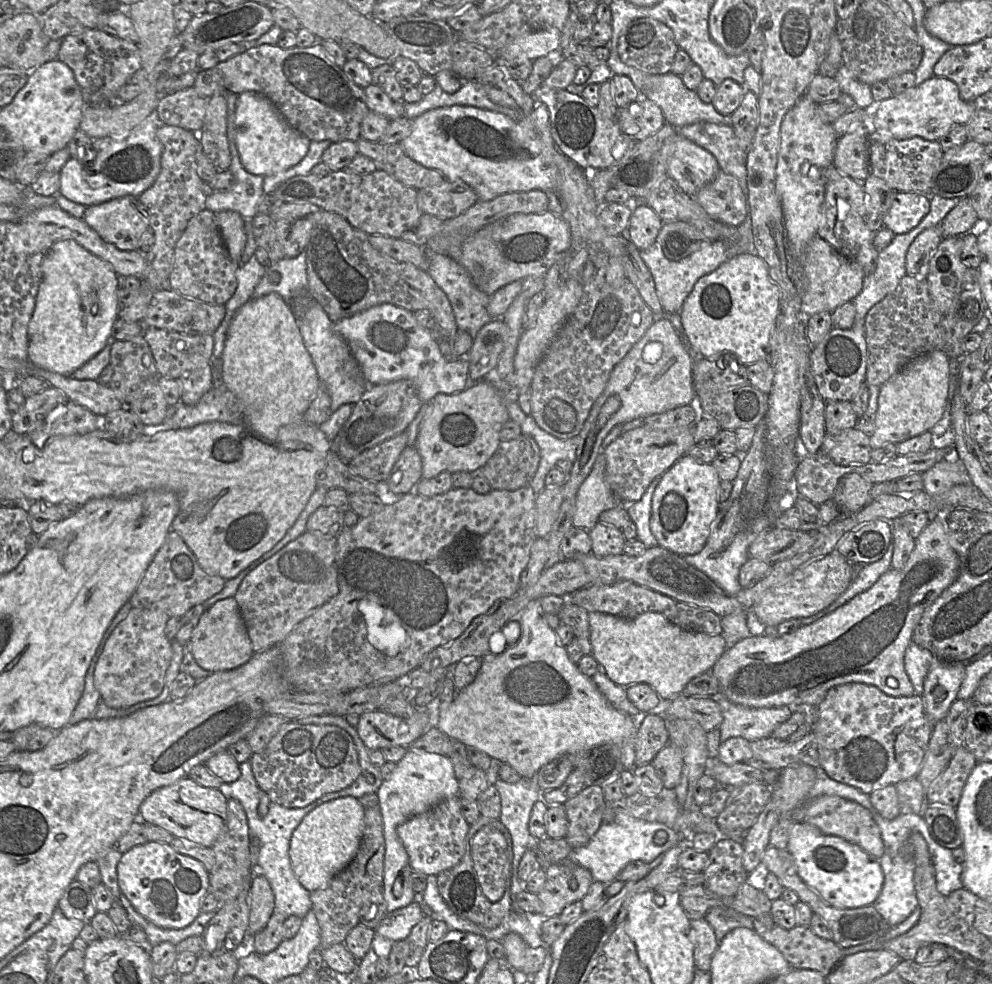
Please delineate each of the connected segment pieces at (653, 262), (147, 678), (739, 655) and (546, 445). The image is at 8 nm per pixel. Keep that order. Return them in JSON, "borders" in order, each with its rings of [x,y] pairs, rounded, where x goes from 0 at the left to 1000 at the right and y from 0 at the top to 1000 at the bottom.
{"borders":[[[[660,245],[655,252],[645,255],[645,260],[658,282],[670,318],[684,318],[704,284],[722,274],[735,262],[735,250],[729,245],[718,245],[685,265],[676,265]]],[[[133,618],[107,651],[96,681],[95,695],[111,720],[127,720],[157,709],[165,697],[173,669],[173,651],[166,643],[171,626],[158,618]]],[[[947,520],[943,527],[936,529],[934,535],[928,540],[927,544],[922,548],[922,555],[920,560],[908,578],[895,578],[876,599],[863,605],[857,611],[844,618],[839,623],[825,629],[824,631],[807,636],[797,644],[789,646],[756,646],[743,652],[737,659],[731,661],[726,667],[721,676],[718,678],[717,683],[722,688],[725,695],[725,704],[731,707],[736,713],[755,720],[782,720],[782,718],[795,718],[798,720],[805,717],[825,717],[832,709],[834,703],[841,697],[854,695],[854,694],[870,694],[884,698],[891,705],[898,708],[918,708],[921,706],[921,699],[917,693],[912,679],[911,679],[911,665],[912,661],[919,652],[919,644],[922,636],[926,632],[932,619],[941,613],[941,611],[956,597],[958,596],[966,584],[967,568],[956,551],[954,541],[952,539],[952,527],[957,520]]],[[[510,407],[510,414],[513,425],[523,431],[526,441],[535,443],[544,455],[543,475],[533,492],[542,502],[550,496],[550,483],[560,475],[563,468],[574,467],[579,470],[581,467],[585,443],[575,446],[560,445],[545,436],[534,421],[529,421],[521,408]]]]}

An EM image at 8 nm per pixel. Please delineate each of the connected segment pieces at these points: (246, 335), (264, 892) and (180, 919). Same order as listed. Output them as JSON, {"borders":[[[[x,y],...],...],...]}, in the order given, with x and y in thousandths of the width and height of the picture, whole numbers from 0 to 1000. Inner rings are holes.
{"borders":[[[[273,297],[253,303],[238,316],[230,333],[223,362],[223,385],[241,408],[245,431],[256,440],[277,447],[283,434],[304,429],[324,387],[305,349],[300,326],[291,309],[281,299]]],[[[260,884],[252,898],[251,951],[258,950],[269,940],[276,928],[276,922],[275,904],[268,891]]],[[[149,855],[125,868],[118,879],[122,907],[134,922],[159,942],[182,944],[203,928],[205,914],[211,907],[211,886],[200,874],[179,867],[171,858]]]]}

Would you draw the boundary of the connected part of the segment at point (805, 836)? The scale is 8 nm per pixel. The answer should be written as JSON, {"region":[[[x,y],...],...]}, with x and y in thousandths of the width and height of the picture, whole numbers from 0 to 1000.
{"region":[[[811,835],[800,836],[795,843],[793,865],[802,877],[805,891],[839,922],[860,924],[877,921],[888,907],[891,888],[887,875],[860,857],[831,849],[822,839]]]}

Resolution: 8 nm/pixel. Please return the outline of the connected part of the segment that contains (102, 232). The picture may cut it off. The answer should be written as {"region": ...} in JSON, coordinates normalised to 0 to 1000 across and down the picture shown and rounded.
{"region":[[[133,198],[88,209],[83,223],[104,245],[120,254],[138,254],[142,239],[150,232],[149,215]]]}

